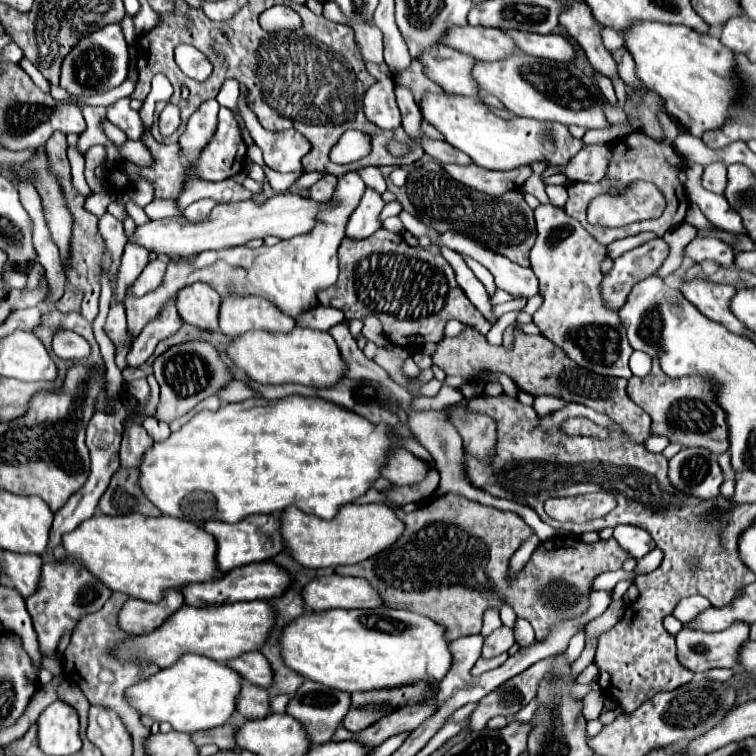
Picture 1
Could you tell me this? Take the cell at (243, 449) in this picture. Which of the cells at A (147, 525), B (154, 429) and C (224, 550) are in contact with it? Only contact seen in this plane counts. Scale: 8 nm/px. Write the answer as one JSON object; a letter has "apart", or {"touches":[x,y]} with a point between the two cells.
{"A":{"touches":[183,519]},"B":{"touches":[163,439]},"C":{"touches":[239,520]}}

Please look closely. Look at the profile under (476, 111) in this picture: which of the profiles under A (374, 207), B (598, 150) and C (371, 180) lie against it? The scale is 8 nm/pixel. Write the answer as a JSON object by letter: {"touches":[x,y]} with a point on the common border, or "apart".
{"A":"apart","B":{"touches":[569,161]},"C":"apart"}

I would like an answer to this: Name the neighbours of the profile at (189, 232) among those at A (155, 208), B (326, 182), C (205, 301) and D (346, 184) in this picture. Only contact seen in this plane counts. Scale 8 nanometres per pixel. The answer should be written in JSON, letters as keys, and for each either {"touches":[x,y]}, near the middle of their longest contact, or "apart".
{"A":{"touches":[164,217]},"B":{"touches":[315,201]},"C":"apart","D":{"touches":[211,249]}}

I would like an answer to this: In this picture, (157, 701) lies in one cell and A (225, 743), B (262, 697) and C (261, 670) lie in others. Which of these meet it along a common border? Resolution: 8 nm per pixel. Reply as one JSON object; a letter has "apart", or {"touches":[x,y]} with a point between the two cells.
{"A":{"touches":[210,728]},"B":{"touches":[237,697]},"C":{"touches":[234,671]}}

